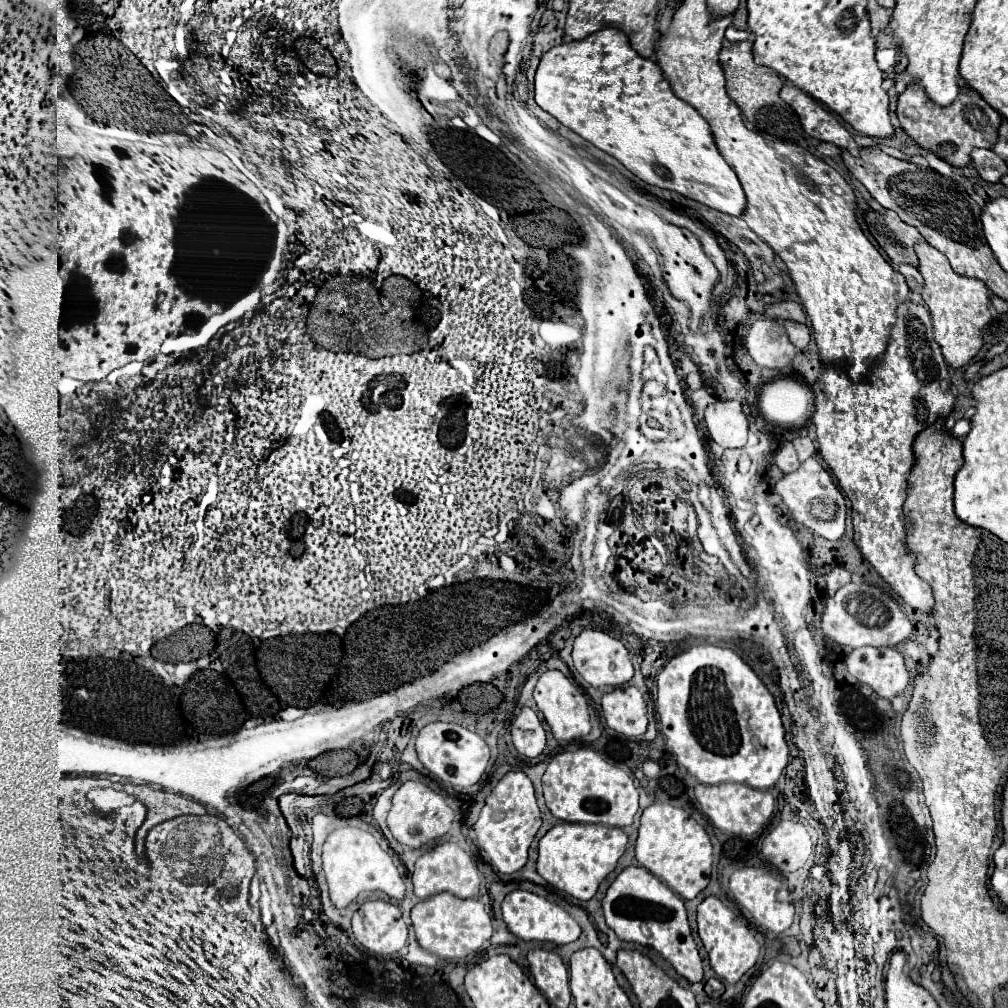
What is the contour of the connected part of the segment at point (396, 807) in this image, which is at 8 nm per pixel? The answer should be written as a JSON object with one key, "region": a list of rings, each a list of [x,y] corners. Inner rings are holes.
{"region":[[[404,782],[394,798],[392,798],[392,808],[388,812],[388,828],[394,834],[394,838],[410,848],[420,848],[426,842],[444,836],[454,820],[454,810],[446,804],[446,800],[434,792],[432,788],[428,788],[422,782]]]}

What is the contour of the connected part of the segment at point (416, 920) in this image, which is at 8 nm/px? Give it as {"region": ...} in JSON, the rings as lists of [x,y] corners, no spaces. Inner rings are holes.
{"region":[[[450,892],[434,894],[412,908],[412,926],[420,946],[444,960],[458,960],[476,952],[492,936],[492,918],[476,898],[456,898]]]}

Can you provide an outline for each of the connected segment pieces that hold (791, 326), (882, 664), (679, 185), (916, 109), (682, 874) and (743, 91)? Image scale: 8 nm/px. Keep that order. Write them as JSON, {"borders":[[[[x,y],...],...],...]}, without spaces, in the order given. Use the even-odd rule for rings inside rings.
{"borders":[[[[784,322],[784,328],[788,332],[788,338],[790,342],[796,346],[796,348],[806,348],[808,342],[810,342],[810,330],[806,324],[798,324],[798,322]]],[[[862,646],[850,652],[846,658],[848,672],[860,682],[874,688],[882,698],[894,698],[904,692],[908,684],[908,672],[898,648],[892,646]]],[[[604,28],[604,30],[598,30],[594,34],[590,34],[588,38],[580,40],[580,42],[568,42],[568,44],[560,44],[560,46],[554,46],[552,50],[548,50],[542,60],[540,60],[540,66],[536,70],[536,104],[546,110],[548,114],[552,114],[560,124],[564,124],[566,128],[570,128],[572,132],[576,132],[578,136],[582,136],[584,140],[588,140],[590,144],[594,144],[596,148],[604,150],[606,154],[614,156],[618,162],[622,162],[634,176],[638,176],[640,180],[644,180],[646,184],[650,186],[658,186],[658,188],[664,188],[664,190],[672,190],[672,192],[678,192],[690,200],[696,200],[708,208],[714,208],[718,212],[724,212],[724,214],[730,214],[730,216],[742,216],[744,208],[746,208],[746,196],[744,196],[744,190],[740,186],[740,180],[738,176],[734,174],[734,170],[724,162],[722,154],[718,152],[716,148],[716,142],[712,138],[712,132],[708,128],[708,122],[684,100],[680,100],[672,88],[670,88],[670,82],[664,78],[662,74],[662,68],[652,62],[652,60],[646,60],[642,56],[638,56],[638,52],[634,52],[628,44],[628,38],[622,30],[616,30],[616,28]]],[[[912,82],[906,90],[898,96],[898,110],[896,116],[904,128],[904,132],[922,148],[932,150],[938,158],[950,162],[952,166],[966,166],[970,164],[972,148],[992,148],[998,140],[998,126],[1002,122],[1000,114],[990,108],[976,90],[962,84],[958,100],[950,106],[940,106],[928,100],[920,82]]],[[[650,804],[640,818],[636,860],[654,876],[664,880],[678,896],[692,900],[710,882],[712,844],[706,830],[684,808],[672,804]]],[[[746,40],[746,42],[726,44],[718,54],[718,62],[726,76],[728,96],[740,106],[744,118],[750,122],[754,132],[758,132],[760,136],[764,136],[770,142],[792,142],[792,144],[806,142],[806,134],[800,126],[796,112],[786,102],[782,102],[778,96],[780,88],[784,86],[782,78],[774,70],[754,64],[752,42]]]]}

